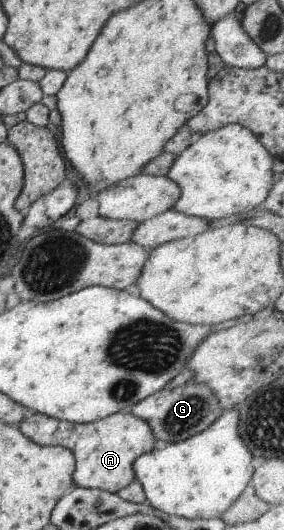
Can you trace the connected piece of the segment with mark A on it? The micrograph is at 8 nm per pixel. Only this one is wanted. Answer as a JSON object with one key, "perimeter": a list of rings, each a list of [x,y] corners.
{"perimeter":[[[129,410],[119,411],[87,424],[62,422],[36,413],[22,418],[16,428],[20,430],[22,436],[30,438],[38,446],[48,444],[70,450],[70,454],[74,456],[74,474],[72,474],[74,487],[99,489],[110,493],[116,493],[120,488],[130,484],[134,479],[132,462],[140,454],[150,452],[153,447],[159,445],[159,442],[154,440],[148,424],[132,416]]]}

